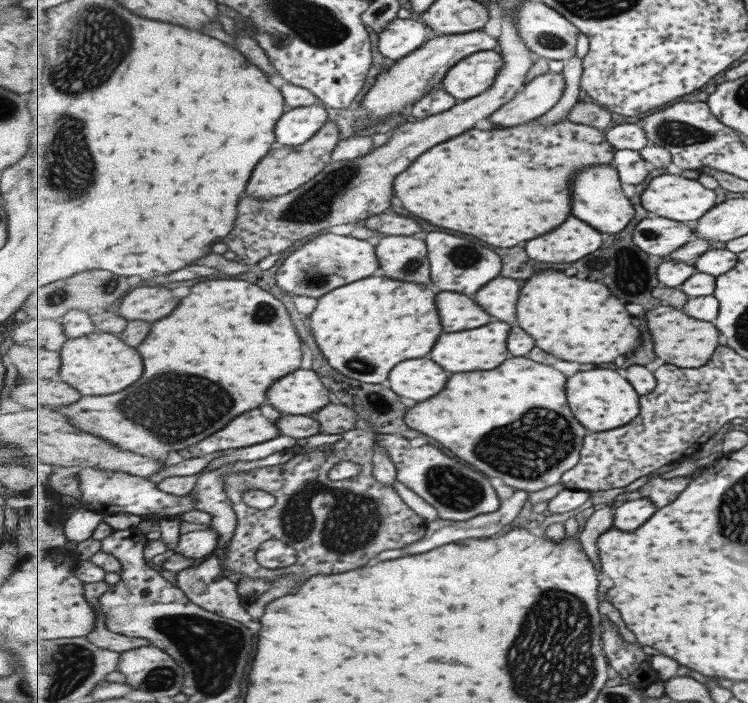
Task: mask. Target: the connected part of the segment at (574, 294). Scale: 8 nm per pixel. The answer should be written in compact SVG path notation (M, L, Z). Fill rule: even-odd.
M553 270L535 274L523 286L519 326L535 336L539 348L579 364L611 364L615 358L627 356L643 344L639 328L633 324L633 316L605 284L571 278Z

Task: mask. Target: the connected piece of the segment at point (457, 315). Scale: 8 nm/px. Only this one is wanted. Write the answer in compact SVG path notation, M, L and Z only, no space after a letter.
M441 292L439 310L443 312L443 326L447 332L473 330L493 322L493 316L485 312L471 296L459 292Z

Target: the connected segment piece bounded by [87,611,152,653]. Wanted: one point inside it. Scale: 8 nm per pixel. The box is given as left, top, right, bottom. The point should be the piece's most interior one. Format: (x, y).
(102, 636)

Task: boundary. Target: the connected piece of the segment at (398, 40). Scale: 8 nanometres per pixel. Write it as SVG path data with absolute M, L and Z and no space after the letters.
M417 17L397 18L378 34L379 51L393 61L405 59L426 44L429 39L428 29Z

